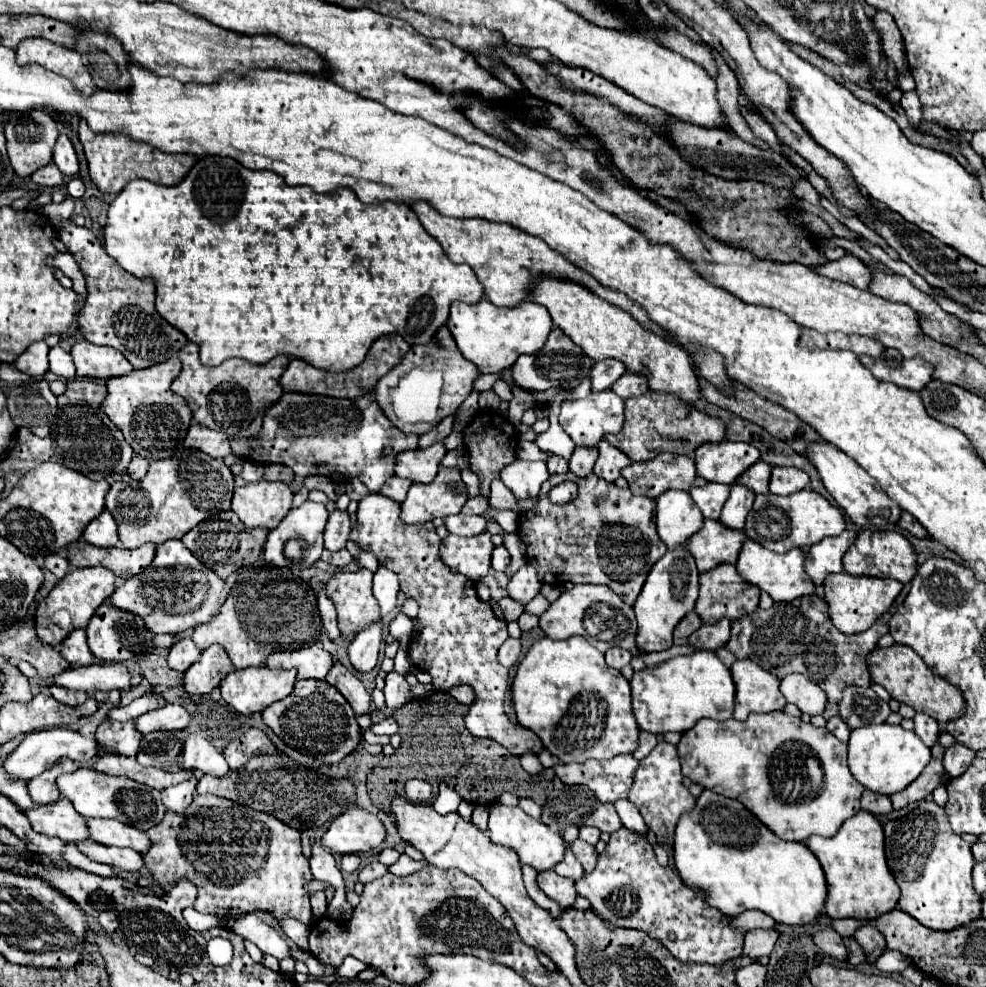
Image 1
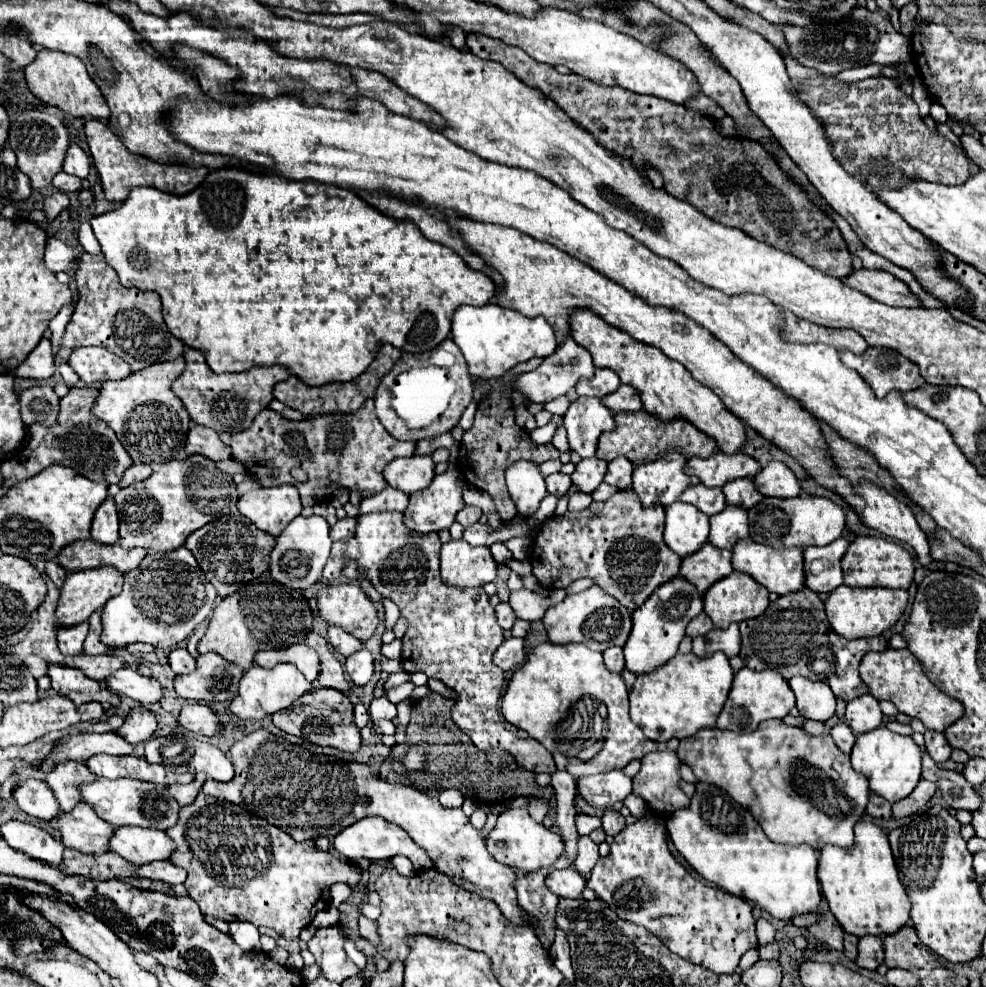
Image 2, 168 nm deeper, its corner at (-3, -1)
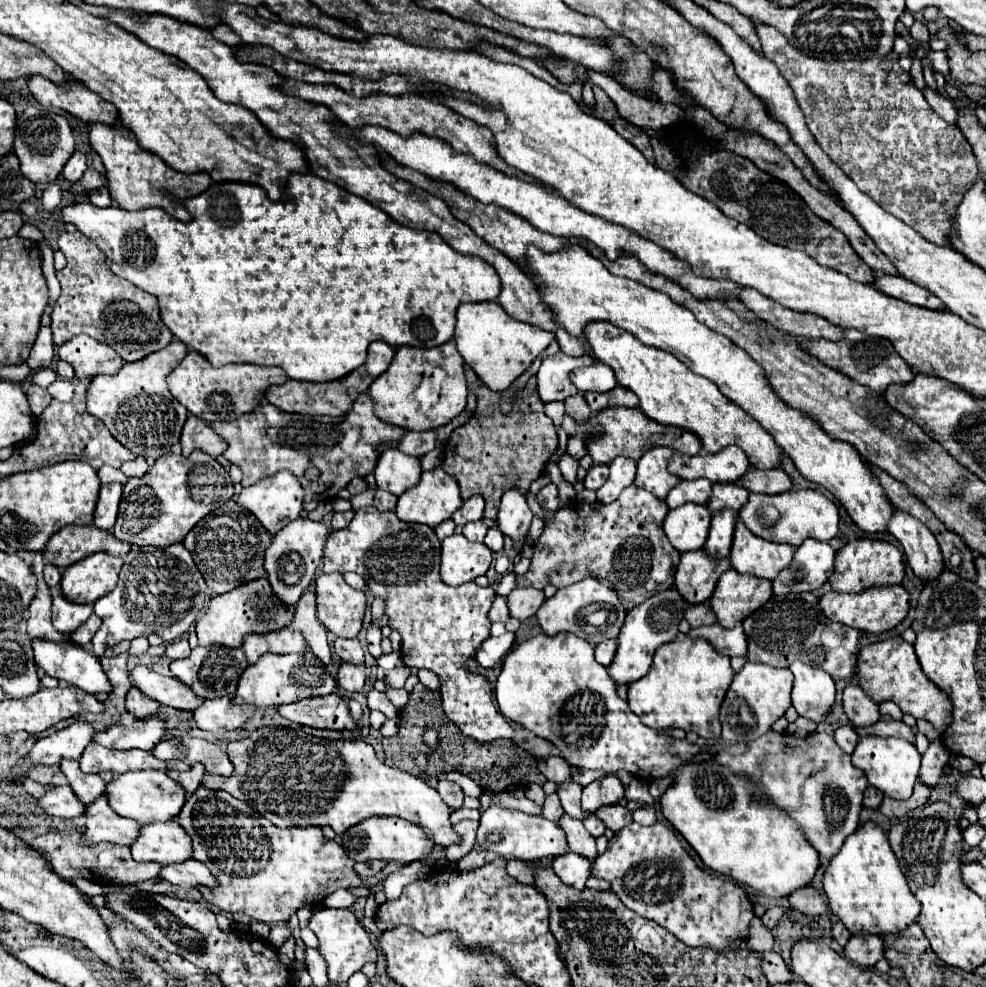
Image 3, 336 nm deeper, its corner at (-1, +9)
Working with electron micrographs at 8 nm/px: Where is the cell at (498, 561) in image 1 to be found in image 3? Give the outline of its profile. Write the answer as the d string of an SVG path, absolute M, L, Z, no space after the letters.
M490 528L486 538L484 538L484 544L492 550L492 552L500 552L502 546L504 546L504 534L498 530L498 528Z

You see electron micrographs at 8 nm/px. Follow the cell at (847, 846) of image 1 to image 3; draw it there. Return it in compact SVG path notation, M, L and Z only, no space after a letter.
M872 820L850 834L840 852L830 860L824 872L824 892L830 910L852 934L898 934L916 922L920 914L920 902L910 892L884 830Z

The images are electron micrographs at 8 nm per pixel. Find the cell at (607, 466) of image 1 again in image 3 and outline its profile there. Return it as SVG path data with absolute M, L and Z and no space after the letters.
M626 456L614 458L614 462L610 464L610 476L598 490L598 502L606 504L614 502L620 496L620 492L634 482L634 474L636 474L636 462L632 458Z

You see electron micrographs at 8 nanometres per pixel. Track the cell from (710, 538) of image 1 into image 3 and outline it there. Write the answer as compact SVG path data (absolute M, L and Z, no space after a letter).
M706 550L684 552L684 554L680 556L680 564L678 564L678 570L676 570L676 588L678 588L678 592L686 598L686 602L690 602L690 604L706 602L706 600L712 596L720 574L726 572L726 570L730 570L730 560L728 560L728 558L716 560L716 558L712 558Z

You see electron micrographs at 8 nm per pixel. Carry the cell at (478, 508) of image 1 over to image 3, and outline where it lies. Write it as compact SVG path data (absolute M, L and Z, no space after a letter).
M472 496L468 500L464 500L462 508L458 508L454 514L452 514L452 520L460 526L468 524L468 522L476 522L482 518L482 512L484 512L484 498L482 496Z

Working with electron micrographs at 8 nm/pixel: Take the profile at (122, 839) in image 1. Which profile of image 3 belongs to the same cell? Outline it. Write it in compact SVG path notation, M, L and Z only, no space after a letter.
M174 820L140 826L140 834L132 842L130 850L132 858L138 862L172 864L192 858L190 836L186 836L182 826L178 826Z

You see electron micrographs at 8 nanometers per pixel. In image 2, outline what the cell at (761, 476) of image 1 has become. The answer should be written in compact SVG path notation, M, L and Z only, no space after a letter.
M748 478L728 482L722 492L726 496L726 504L740 504L742 508L752 508L762 500L762 494L756 492L752 480Z

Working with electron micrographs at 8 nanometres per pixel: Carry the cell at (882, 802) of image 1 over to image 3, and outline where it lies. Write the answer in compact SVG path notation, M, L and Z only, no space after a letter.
M868 786L868 788L866 788L866 794L864 794L864 806L868 806L868 808L878 808L878 806L882 804L882 798L884 798L884 794L882 794L878 788Z

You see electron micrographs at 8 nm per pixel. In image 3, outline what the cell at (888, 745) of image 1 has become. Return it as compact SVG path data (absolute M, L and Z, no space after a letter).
M862 736L856 744L856 750L852 752L852 762L856 768L860 768L868 782L882 790L886 796L894 800L906 800L912 794L912 786L918 778L920 770L920 754L916 746L902 738L882 738L882 736Z

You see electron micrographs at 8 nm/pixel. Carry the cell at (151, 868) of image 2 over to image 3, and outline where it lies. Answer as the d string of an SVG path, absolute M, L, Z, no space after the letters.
M190 858L190 860L184 860L184 862L178 862L178 864L168 864L168 866L162 866L160 870L160 878L168 880L170 884L176 884L176 886L182 886L182 888L198 888L198 886L216 886L214 882L214 876L210 874L210 870Z

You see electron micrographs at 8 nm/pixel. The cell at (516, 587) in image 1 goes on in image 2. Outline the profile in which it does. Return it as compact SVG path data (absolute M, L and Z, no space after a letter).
M522 588L522 590L510 594L510 606L512 606L516 618L534 622L534 620L542 620L542 616L544 616L544 612L548 610L548 606L553 606L562 602L566 594L566 590L558 589L555 590L555 596L551 596L551 598L542 598L540 594Z

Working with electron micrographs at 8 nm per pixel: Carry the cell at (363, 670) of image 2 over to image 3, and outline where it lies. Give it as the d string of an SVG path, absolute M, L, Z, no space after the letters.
M342 662L338 668L338 684L342 690L360 692L366 680L366 666L354 662Z

